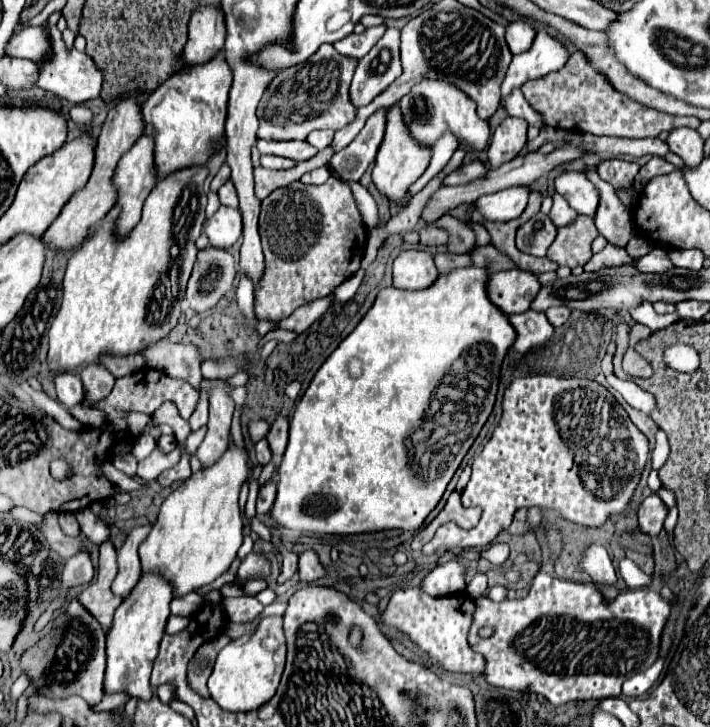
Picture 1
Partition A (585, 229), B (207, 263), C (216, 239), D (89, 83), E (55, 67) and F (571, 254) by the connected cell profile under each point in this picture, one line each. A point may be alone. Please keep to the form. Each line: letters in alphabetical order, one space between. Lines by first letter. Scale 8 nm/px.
A F
B
C
D E

